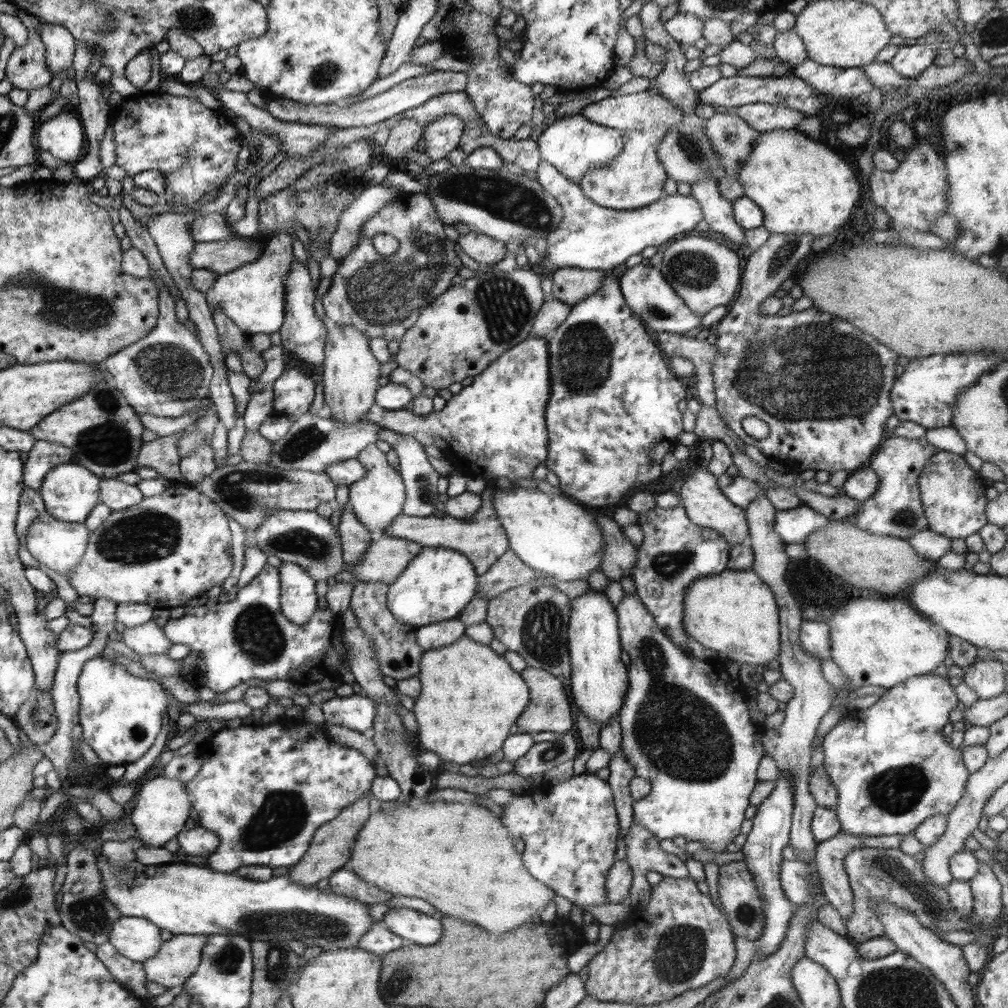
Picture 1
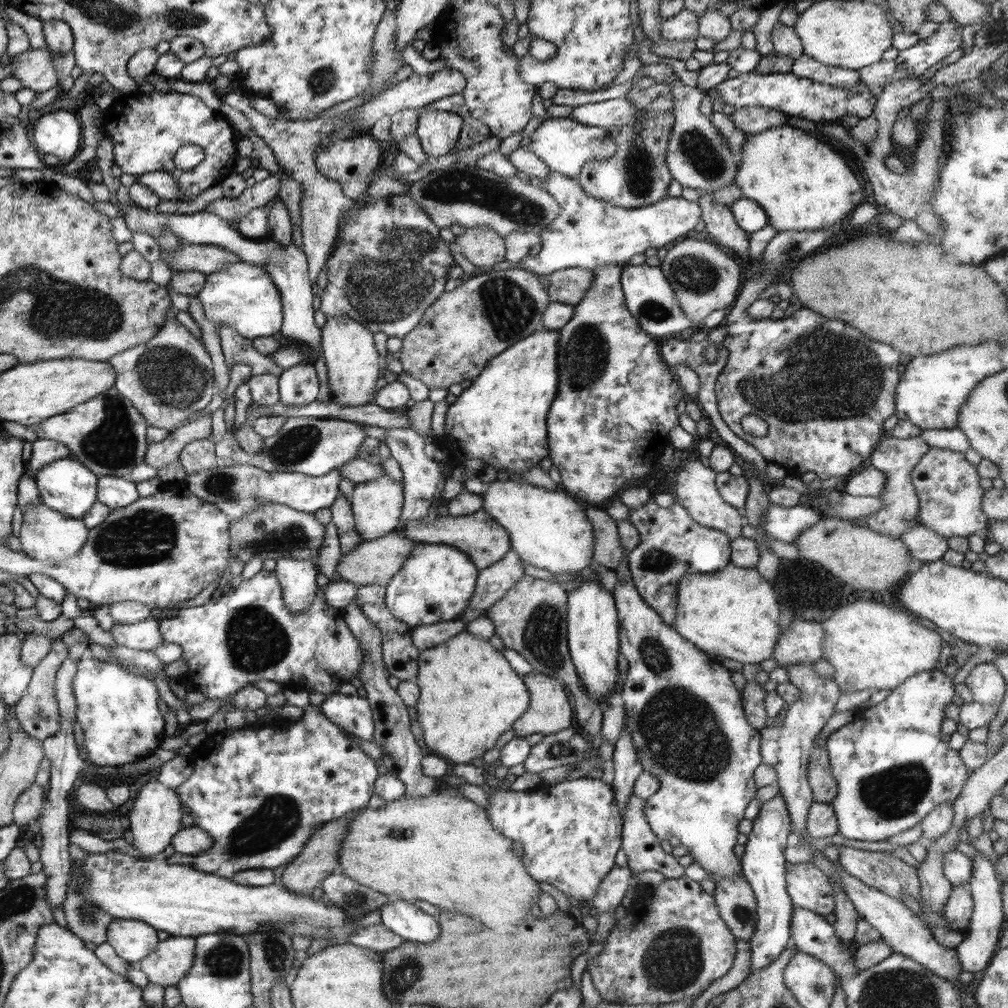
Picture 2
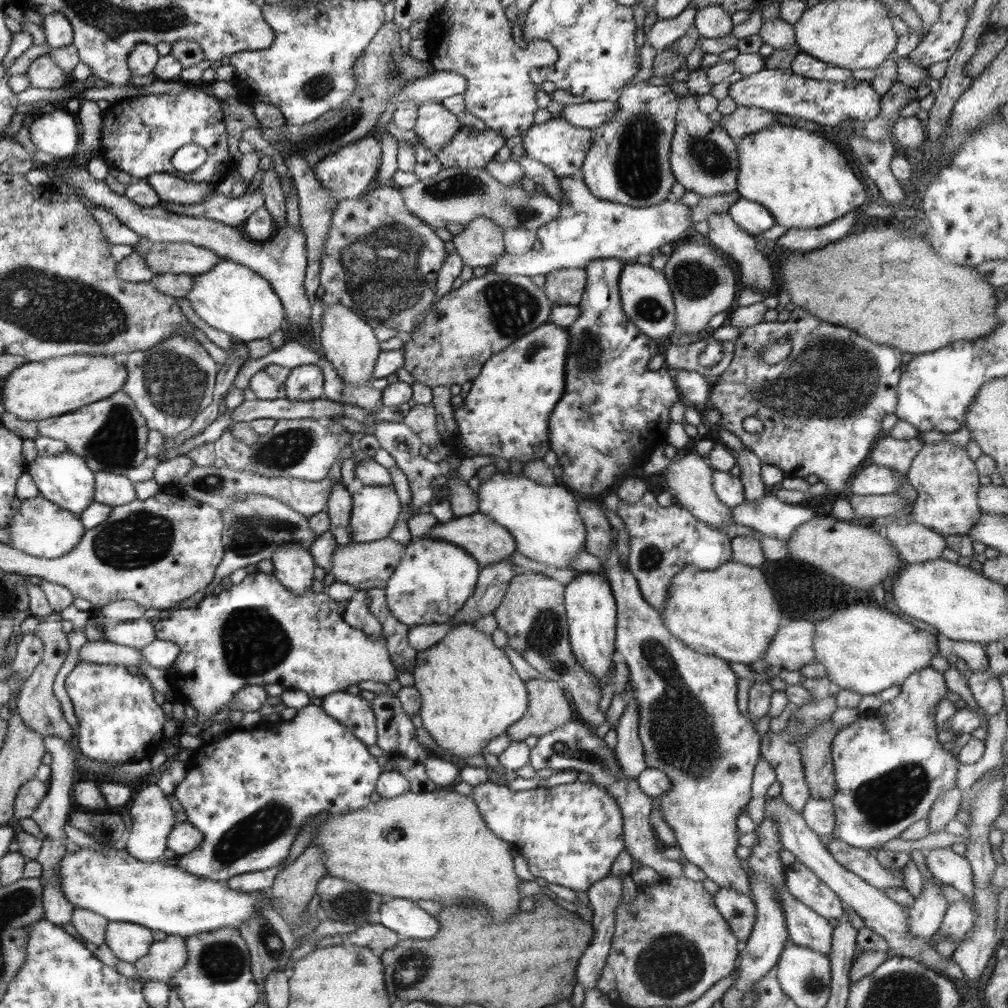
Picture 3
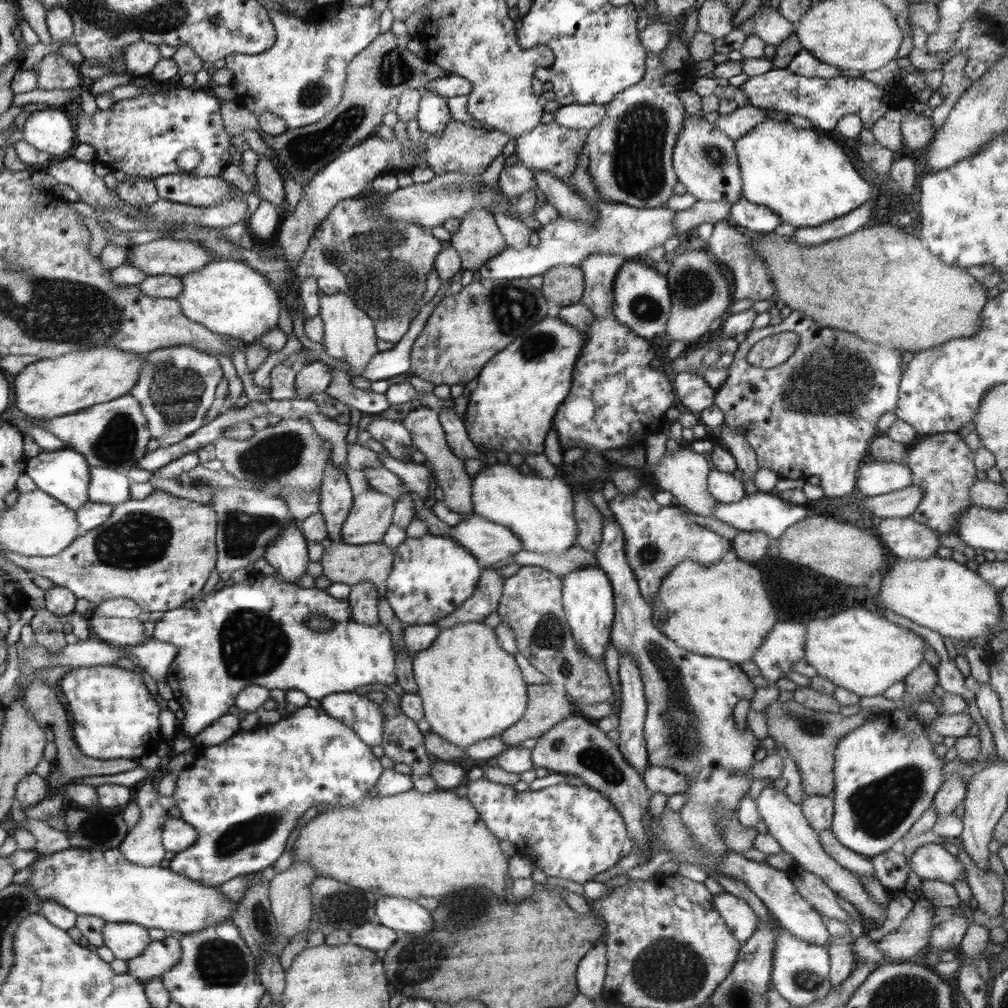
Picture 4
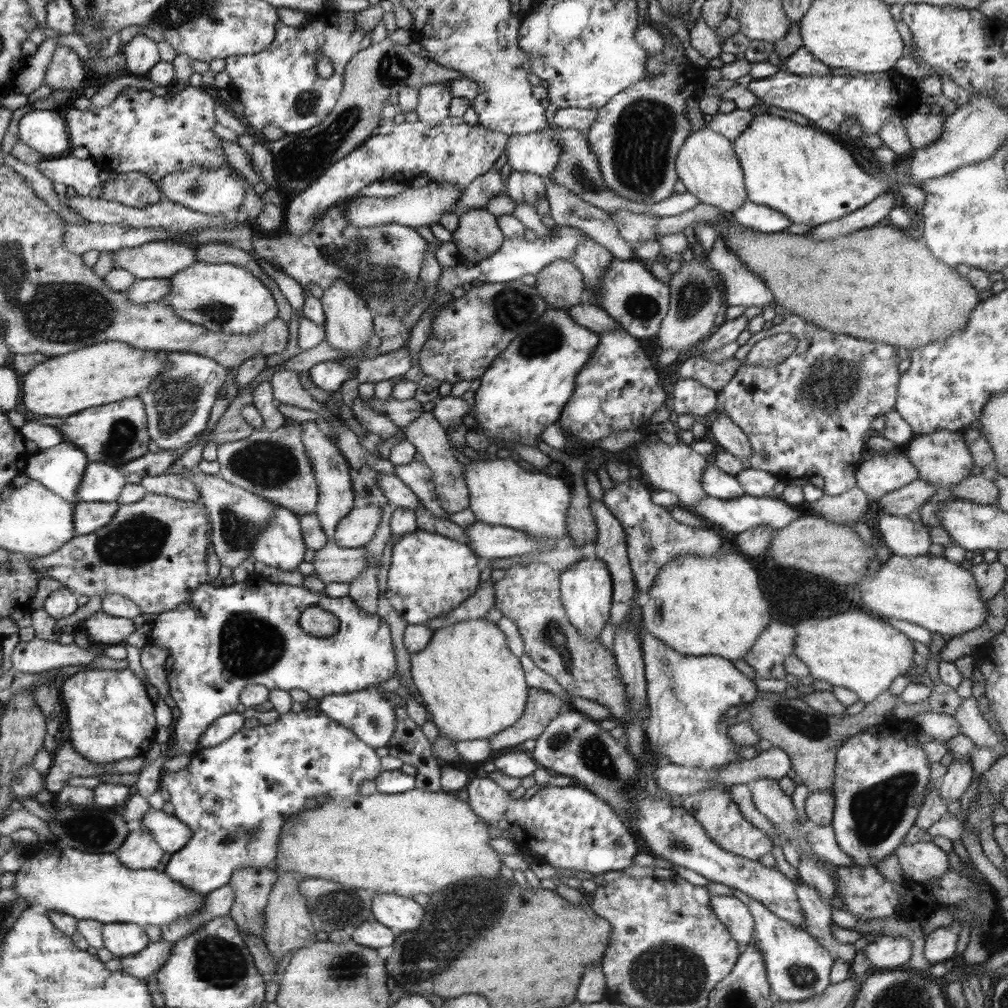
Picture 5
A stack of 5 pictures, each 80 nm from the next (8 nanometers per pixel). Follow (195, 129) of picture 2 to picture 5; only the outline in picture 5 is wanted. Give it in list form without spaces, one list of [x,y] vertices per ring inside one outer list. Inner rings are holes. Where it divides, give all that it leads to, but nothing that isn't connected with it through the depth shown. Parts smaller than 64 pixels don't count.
[[[188,85],[181,89],[179,93],[158,96],[147,89],[136,89],[136,87],[126,87],[116,99],[106,107],[94,107],[87,110],[79,110],[69,102],[64,116],[70,133],[70,140],[73,145],[84,146],[90,152],[90,158],[95,161],[101,171],[130,173],[142,172],[152,178],[154,182],[159,182],[167,175],[188,171],[192,167],[196,168],[220,168],[226,161],[226,155],[222,148],[222,141],[212,128],[218,124],[216,114],[216,100],[200,89]]]

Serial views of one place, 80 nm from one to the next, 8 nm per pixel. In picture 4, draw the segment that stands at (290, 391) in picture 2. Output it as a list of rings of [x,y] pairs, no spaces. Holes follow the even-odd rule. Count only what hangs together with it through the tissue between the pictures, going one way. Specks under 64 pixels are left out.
[[[314,361],[297,368],[295,376],[295,391],[301,399],[309,399],[315,392],[324,392],[331,381],[331,367]]]

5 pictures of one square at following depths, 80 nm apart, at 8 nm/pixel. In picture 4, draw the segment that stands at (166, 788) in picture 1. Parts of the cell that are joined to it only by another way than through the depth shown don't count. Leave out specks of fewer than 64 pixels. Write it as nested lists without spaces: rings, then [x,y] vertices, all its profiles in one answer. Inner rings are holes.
[[[146,784],[138,789],[135,800],[140,809],[140,819],[118,845],[123,855],[137,865],[153,867],[164,860],[163,824],[169,814],[158,803],[158,796],[157,790],[148,792]]]

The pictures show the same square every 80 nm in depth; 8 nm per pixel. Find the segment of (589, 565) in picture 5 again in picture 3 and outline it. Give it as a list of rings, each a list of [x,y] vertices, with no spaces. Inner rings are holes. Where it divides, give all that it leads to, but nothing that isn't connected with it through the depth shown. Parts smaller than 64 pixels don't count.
[[[580,572],[565,586],[564,598],[569,643],[574,658],[582,665],[582,669],[586,669],[586,673],[594,675],[605,684],[608,682],[607,677],[616,653],[617,606],[609,580],[593,572]]]

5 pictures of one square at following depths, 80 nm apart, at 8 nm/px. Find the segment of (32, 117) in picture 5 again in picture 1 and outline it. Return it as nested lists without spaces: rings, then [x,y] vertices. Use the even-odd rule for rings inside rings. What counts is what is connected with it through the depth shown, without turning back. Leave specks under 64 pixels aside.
[[[60,112],[36,127],[36,147],[39,152],[50,152],[52,156],[68,162],[82,154],[85,128],[76,115]]]

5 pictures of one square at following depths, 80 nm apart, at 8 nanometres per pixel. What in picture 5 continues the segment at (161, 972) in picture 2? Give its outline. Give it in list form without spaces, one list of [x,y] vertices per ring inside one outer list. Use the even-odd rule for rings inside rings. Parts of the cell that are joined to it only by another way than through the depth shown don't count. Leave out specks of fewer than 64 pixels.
[[[150,942],[137,955],[120,957],[122,972],[143,980],[156,975],[173,954],[173,946],[172,942]]]

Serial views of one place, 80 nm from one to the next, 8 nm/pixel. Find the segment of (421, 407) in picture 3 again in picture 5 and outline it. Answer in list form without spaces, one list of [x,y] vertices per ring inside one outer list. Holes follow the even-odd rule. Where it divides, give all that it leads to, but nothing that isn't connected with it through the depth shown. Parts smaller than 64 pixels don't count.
[[[432,411],[420,413],[420,416],[403,428],[403,434],[404,438],[417,448],[417,453],[422,455],[422,462],[431,468],[436,500],[441,507],[450,514],[469,508],[469,488],[463,475],[465,467],[452,454],[447,430],[438,422]]]

